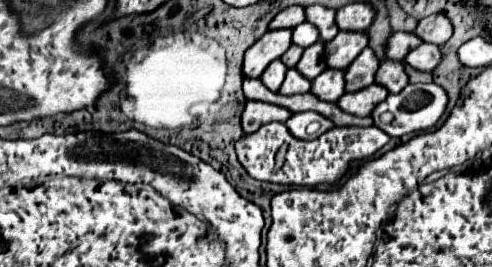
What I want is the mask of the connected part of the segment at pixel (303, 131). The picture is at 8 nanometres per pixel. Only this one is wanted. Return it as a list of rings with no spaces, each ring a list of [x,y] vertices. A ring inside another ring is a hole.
[[[316,112],[292,114],[292,118],[286,120],[286,126],[288,126],[288,132],[300,140],[312,140],[334,128],[334,124],[328,118],[324,118]]]

